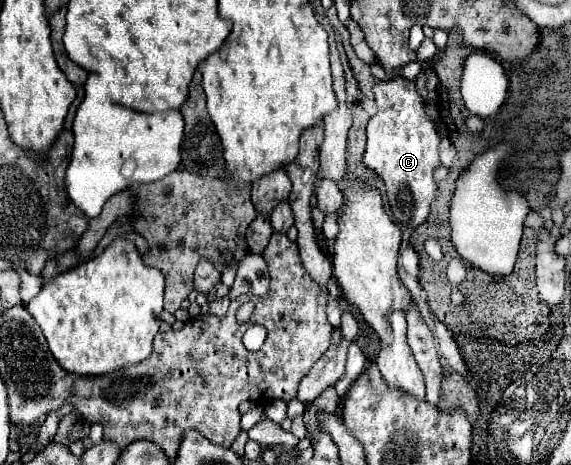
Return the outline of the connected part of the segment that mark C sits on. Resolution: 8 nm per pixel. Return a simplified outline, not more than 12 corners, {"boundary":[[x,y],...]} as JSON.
{"boundary":[[413,81],[373,87],[363,163],[395,221],[435,199],[439,135]]}

